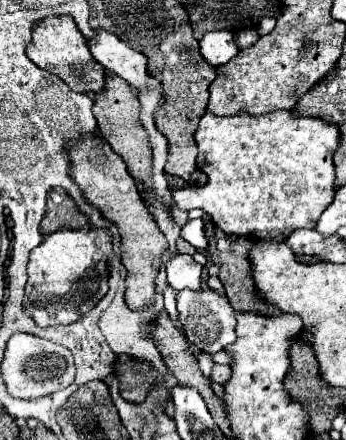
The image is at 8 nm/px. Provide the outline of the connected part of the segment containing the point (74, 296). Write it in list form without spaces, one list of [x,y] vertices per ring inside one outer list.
[[[81,228],[81,230],[61,230],[61,232],[55,232],[55,234],[49,234],[43,238],[43,242],[31,252],[31,258],[29,258],[29,264],[27,264],[27,274],[29,274],[29,280],[25,284],[25,312],[35,320],[37,326],[55,326],[55,324],[73,324],[75,320],[79,320],[83,314],[87,314],[109,290],[109,270],[107,270],[107,258],[111,256],[111,236],[105,232],[105,230],[91,230],[91,228]]]

